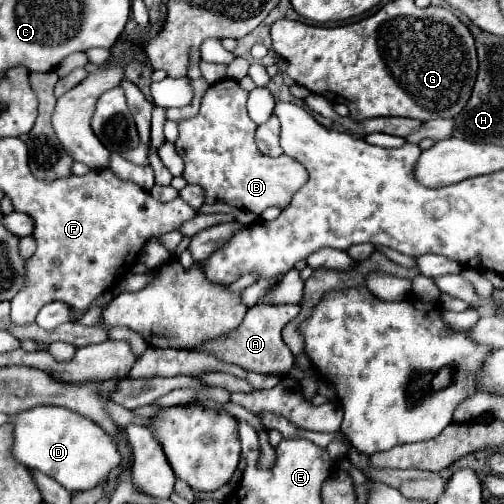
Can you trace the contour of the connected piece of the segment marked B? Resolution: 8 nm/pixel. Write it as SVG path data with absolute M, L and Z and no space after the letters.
M223 79L207 89L195 117L179 121L175 149L185 163L183 177L205 189L205 203L223 201L237 209L261 215L267 207L285 209L307 181L305 167L293 157L267 157L255 145L257 125L247 115L247 91L235 79Z

